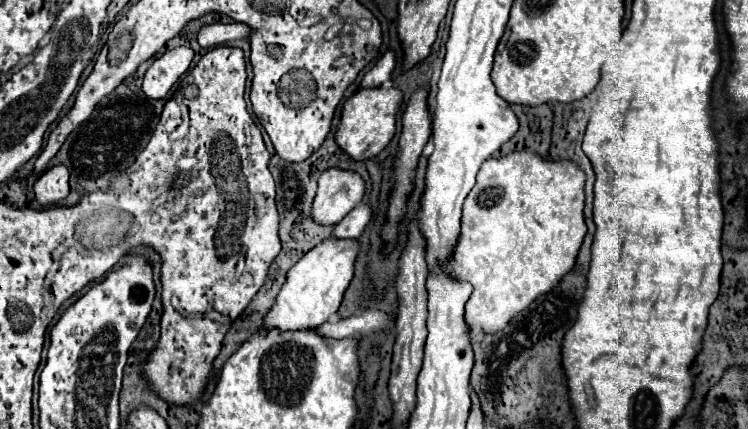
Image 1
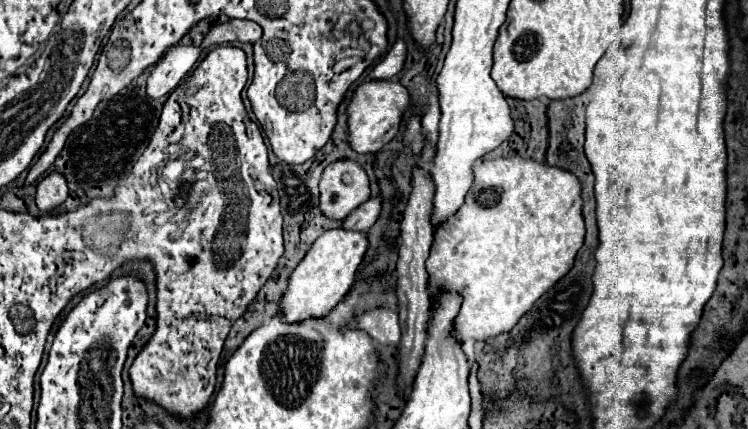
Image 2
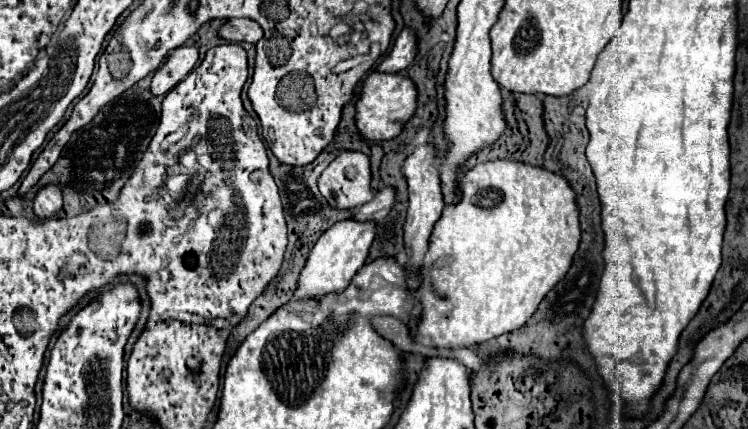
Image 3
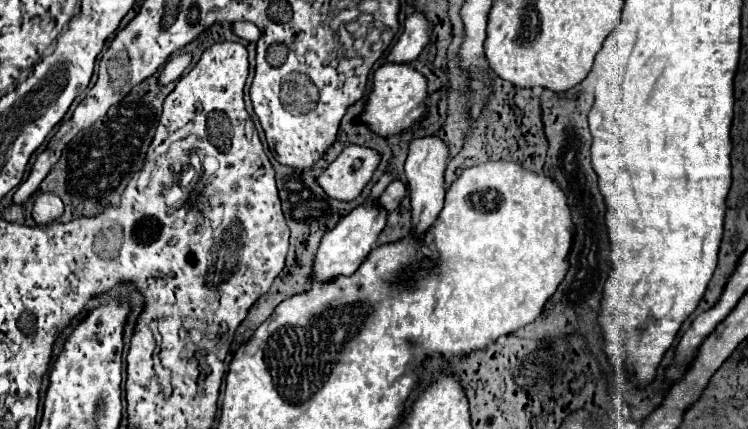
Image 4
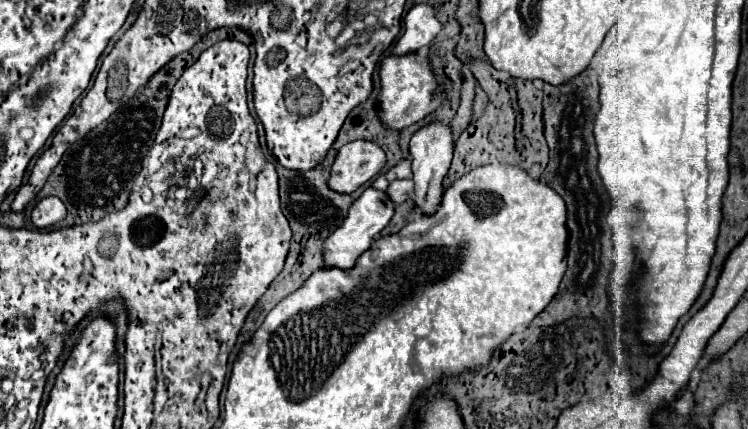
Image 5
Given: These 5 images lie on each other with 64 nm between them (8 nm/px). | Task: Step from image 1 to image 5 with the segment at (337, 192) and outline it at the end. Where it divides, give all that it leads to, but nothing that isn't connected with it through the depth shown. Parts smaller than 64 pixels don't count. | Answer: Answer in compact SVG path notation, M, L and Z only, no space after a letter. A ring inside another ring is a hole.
M354 140L340 148L326 184L338 194L352 194L356 188L372 180L384 162L386 154L378 144Z

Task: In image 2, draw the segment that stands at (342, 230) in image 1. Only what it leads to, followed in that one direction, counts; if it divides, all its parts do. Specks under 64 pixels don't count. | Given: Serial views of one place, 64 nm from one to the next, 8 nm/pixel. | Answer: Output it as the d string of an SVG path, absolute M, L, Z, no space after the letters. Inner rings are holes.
M370 198L368 202L360 204L360 208L352 210L344 222L342 228L344 230L356 230L356 232L366 232L378 218L380 214L380 198Z

